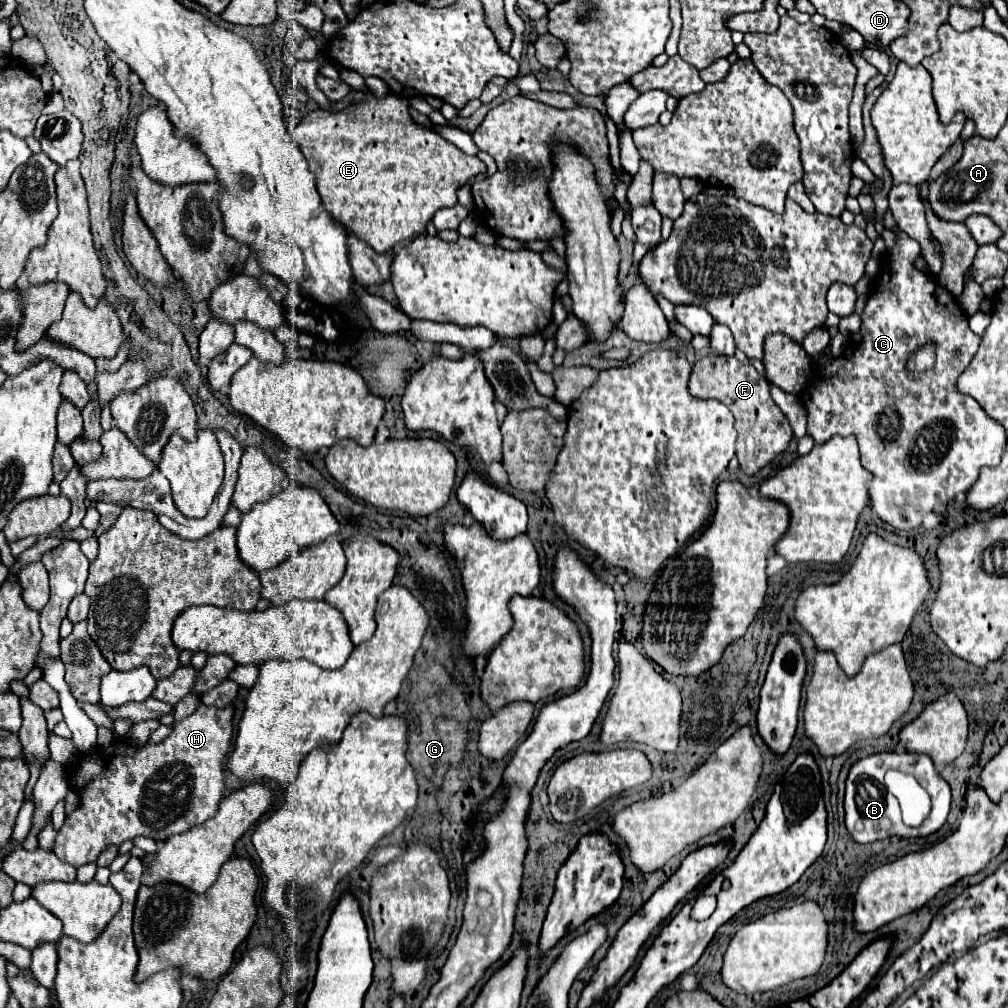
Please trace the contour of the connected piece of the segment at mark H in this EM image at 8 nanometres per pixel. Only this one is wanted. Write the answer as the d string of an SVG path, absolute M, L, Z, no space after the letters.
M199 704L191 716L175 722L173 732L159 744L145 744L141 750L123 742L113 742L107 748L95 746L69 776L69 786L79 792L81 806L65 818L53 852L15 848L3 860L3 872L29 886L51 880L75 882L75 868L95 862L109 844L119 846L135 836L163 842L211 818L225 792L225 762L235 730L233 716L231 704L225 708Z

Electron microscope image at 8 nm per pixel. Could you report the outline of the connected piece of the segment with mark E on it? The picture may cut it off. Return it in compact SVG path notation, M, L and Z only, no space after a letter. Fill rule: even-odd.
M365 94L365 100L361 102L353 102L339 112L327 112L321 108L313 110L301 122L297 122L295 128L291 128L291 136L307 158L315 180L319 180L319 194L325 210L355 236L373 246L375 252L385 254L391 252L395 244L413 240L425 232L427 222L439 208L455 206L457 190L469 178L481 172L485 174L485 162L481 162L477 156L465 154L455 144L437 136L437 132L431 128L417 124L411 118L403 98L377 98L373 94ZM361 102L369 106L367 114L357 110Z

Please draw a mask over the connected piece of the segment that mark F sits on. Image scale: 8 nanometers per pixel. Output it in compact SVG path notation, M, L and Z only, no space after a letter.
M705 356L697 360L691 370L689 390L693 396L717 398L729 406L735 416L735 428L739 432L737 458L745 474L753 476L759 468L767 466L789 446L789 440L793 438L789 420L773 402L767 380L751 364L739 362L735 356Z

